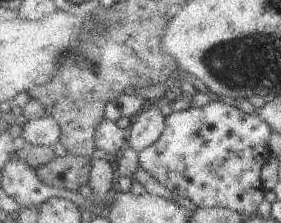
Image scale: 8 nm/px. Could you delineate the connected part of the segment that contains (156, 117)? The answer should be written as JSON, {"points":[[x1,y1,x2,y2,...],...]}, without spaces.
{"points":[[155,103,150,110,141,112,132,120,128,141,138,153,143,152,162,138,166,126,167,117,160,112,159,103]]}

